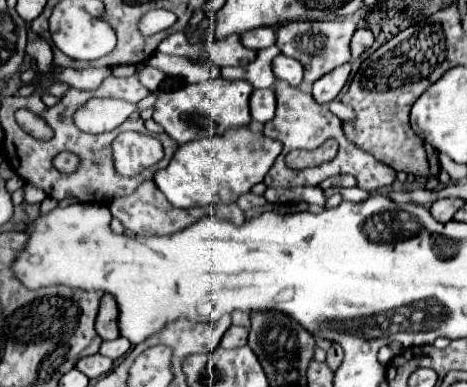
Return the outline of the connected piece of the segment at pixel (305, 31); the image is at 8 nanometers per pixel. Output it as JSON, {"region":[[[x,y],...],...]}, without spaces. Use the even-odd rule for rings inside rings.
{"region":[[[333,20],[333,22],[289,22],[277,28],[277,48],[285,56],[297,58],[305,68],[305,82],[313,84],[323,74],[335,70],[341,64],[351,62],[349,40],[357,30],[351,20]]]}

